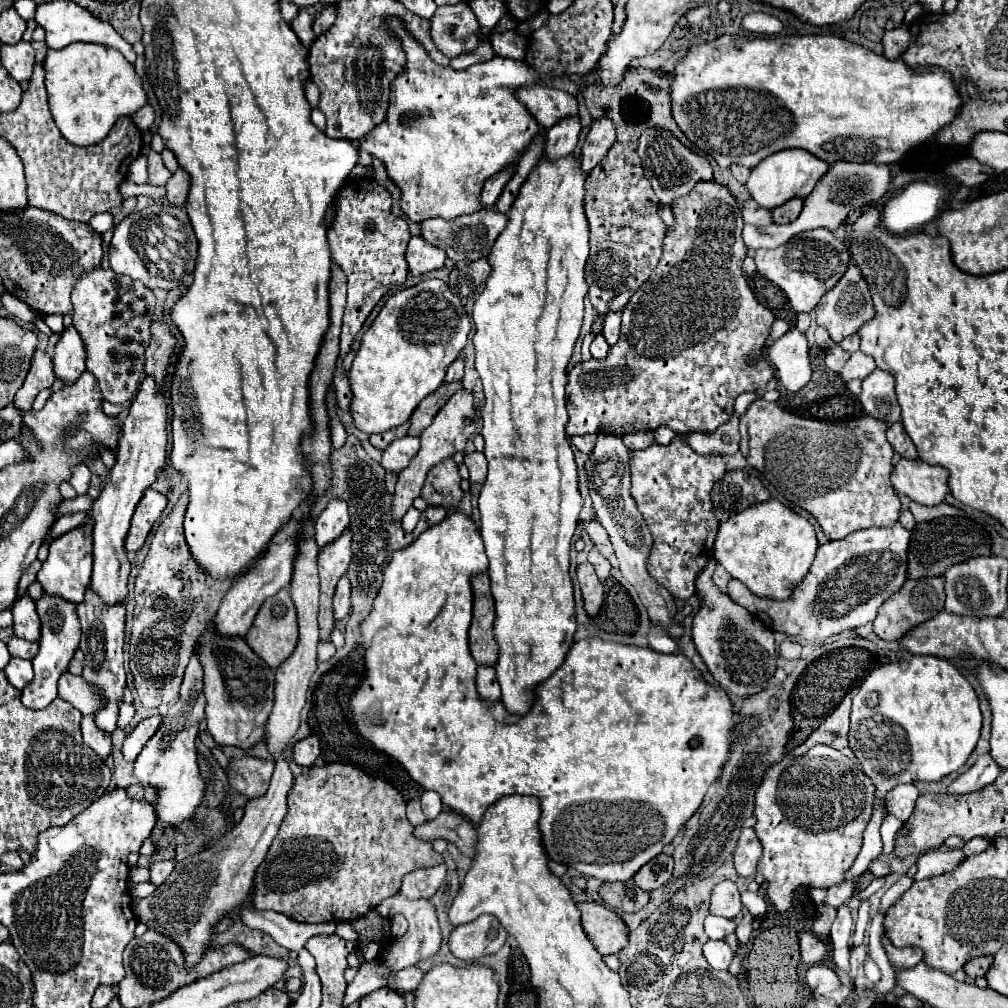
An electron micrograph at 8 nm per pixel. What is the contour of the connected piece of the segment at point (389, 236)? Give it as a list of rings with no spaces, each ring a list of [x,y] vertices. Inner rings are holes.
[[[348,179],[336,195],[334,211],[336,217],[328,229],[328,245],[332,259],[342,267],[348,277],[348,299],[340,333],[340,357],[350,351],[352,339],[362,329],[366,317],[376,307],[376,303],[406,281],[408,267],[404,259],[406,245],[410,241],[410,231],[404,219],[390,213],[392,197],[376,181]],[[374,223],[374,231],[366,231],[366,225]]]

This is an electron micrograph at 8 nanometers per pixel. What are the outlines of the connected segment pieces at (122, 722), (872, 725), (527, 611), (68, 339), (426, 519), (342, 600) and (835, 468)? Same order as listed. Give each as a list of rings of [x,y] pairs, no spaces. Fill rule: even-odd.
[[[120,701],[120,705],[118,705],[118,727],[124,729],[132,721],[132,717],[134,717],[134,705]]]
[[[912,655],[910,659],[900,659],[896,663],[882,665],[874,669],[860,685],[860,691],[852,699],[852,713],[850,713],[850,749],[862,763],[862,771],[874,781],[876,787],[876,805],[868,827],[864,831],[864,845],[858,853],[852,869],[844,875],[844,881],[854,881],[862,875],[872,859],[882,853],[882,839],[880,839],[880,825],[882,819],[888,815],[884,811],[884,797],[890,789],[900,783],[916,783],[916,781],[940,781],[944,775],[958,771],[970,753],[976,747],[982,727],[982,711],[978,707],[978,695],[968,681],[968,677],[950,661],[938,659],[932,655]]]
[[[568,155],[562,157],[558,161],[548,161],[546,157],[540,159],[536,163],[536,167],[530,171],[528,179],[522,183],[516,201],[510,207],[508,213],[508,223],[504,227],[504,231],[498,235],[498,239],[492,245],[492,251],[488,255],[488,263],[490,263],[490,275],[486,279],[486,285],[482,289],[482,293],[478,295],[476,303],[474,303],[474,311],[472,311],[472,319],[474,319],[474,351],[476,351],[476,371],[484,383],[484,407],[482,407],[482,437],[486,441],[486,449],[484,455],[488,459],[488,477],[482,485],[480,491],[480,535],[486,547],[486,555],[490,561],[488,567],[488,575],[492,579],[492,595],[496,599],[496,621],[494,621],[494,637],[500,645],[500,655],[498,655],[498,663],[496,663],[496,673],[498,673],[498,681],[502,687],[502,701],[506,705],[506,709],[510,713],[526,713],[532,705],[534,699],[534,687],[536,683],[548,679],[562,663],[564,657],[570,649],[570,645],[574,643],[574,631],[576,631],[576,611],[574,611],[574,591],[572,591],[572,581],[570,581],[570,543],[572,543],[572,535],[576,531],[576,521],[578,521],[578,513],[582,509],[582,497],[578,493],[578,471],[576,471],[576,463],[574,463],[574,453],[572,447],[568,443],[566,437],[566,423],[568,423],[568,413],[566,413],[566,399],[564,399],[564,387],[566,387],[566,365],[572,357],[574,351],[574,343],[580,335],[580,327],[582,327],[582,315],[584,315],[584,297],[588,293],[588,285],[586,285],[586,273],[584,273],[584,265],[588,259],[588,221],[586,221],[586,213],[584,213],[584,181],[586,181],[586,173],[580,167],[580,155]]]
[[[66,327],[60,335],[60,341],[54,347],[54,377],[64,385],[72,385],[86,371],[84,367],[86,351],[82,347],[82,339],[78,339],[78,331],[74,327]]]
[[[428,507],[428,509],[422,513],[420,523],[418,523],[416,529],[414,529],[414,537],[420,537],[420,533],[424,533],[428,527],[434,527],[434,525],[442,523],[444,517],[446,517],[446,509],[442,509],[442,507]]]
[[[346,575],[336,585],[332,607],[334,607],[334,619],[336,621],[344,619],[348,615],[348,611],[350,611],[350,581],[348,581]]]
[[[758,399],[750,403],[746,413],[740,417],[740,451],[746,461],[758,469],[788,501],[806,509],[816,517],[822,531],[830,539],[842,539],[858,529],[868,527],[890,527],[890,523],[898,521],[900,515],[900,499],[892,489],[890,473],[892,473],[892,455],[894,449],[886,441],[888,425],[874,417],[858,419],[858,425],[844,423],[822,423],[814,419],[796,417],[776,403],[768,403]]]

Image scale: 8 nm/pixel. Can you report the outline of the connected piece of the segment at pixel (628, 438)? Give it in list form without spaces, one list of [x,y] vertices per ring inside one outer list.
[[[652,431],[630,433],[630,435],[624,435],[622,439],[624,439],[626,447],[630,447],[632,451],[634,451],[634,449],[644,449],[644,447],[648,447],[648,443],[654,443],[654,435],[652,435]]]

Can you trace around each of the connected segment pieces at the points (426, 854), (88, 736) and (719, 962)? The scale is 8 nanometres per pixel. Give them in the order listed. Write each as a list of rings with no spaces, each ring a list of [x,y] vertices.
[[[330,763],[330,765],[324,765],[324,767],[310,767],[308,771],[294,777],[294,787],[290,787],[290,791],[288,791],[286,817],[284,817],[284,821],[280,825],[278,835],[274,837],[274,841],[272,841],[272,845],[268,849],[268,855],[266,855],[264,863],[256,869],[256,875],[254,875],[252,905],[256,909],[278,911],[278,913],[282,913],[282,915],[286,915],[286,917],[290,917],[294,921],[300,921],[300,923],[354,921],[354,919],[366,915],[368,911],[372,911],[382,899],[396,895],[400,891],[400,883],[402,883],[402,877],[406,873],[422,869],[422,867],[434,867],[434,865],[442,863],[442,855],[432,849],[432,843],[416,839],[412,835],[412,829],[414,829],[414,825],[406,819],[406,801],[402,799],[402,795],[390,783],[382,781],[380,777],[372,777],[372,775],[364,773],[362,769],[358,769],[358,767],[350,767],[350,765],[342,765],[342,763]]]
[[[84,715],[82,717],[82,737],[84,741],[102,757],[108,759],[112,743],[110,743],[110,733],[98,729],[98,725],[94,723],[94,715]]]
[[[706,941],[704,943],[704,957],[714,969],[728,969],[732,961],[732,949],[724,941]]]

